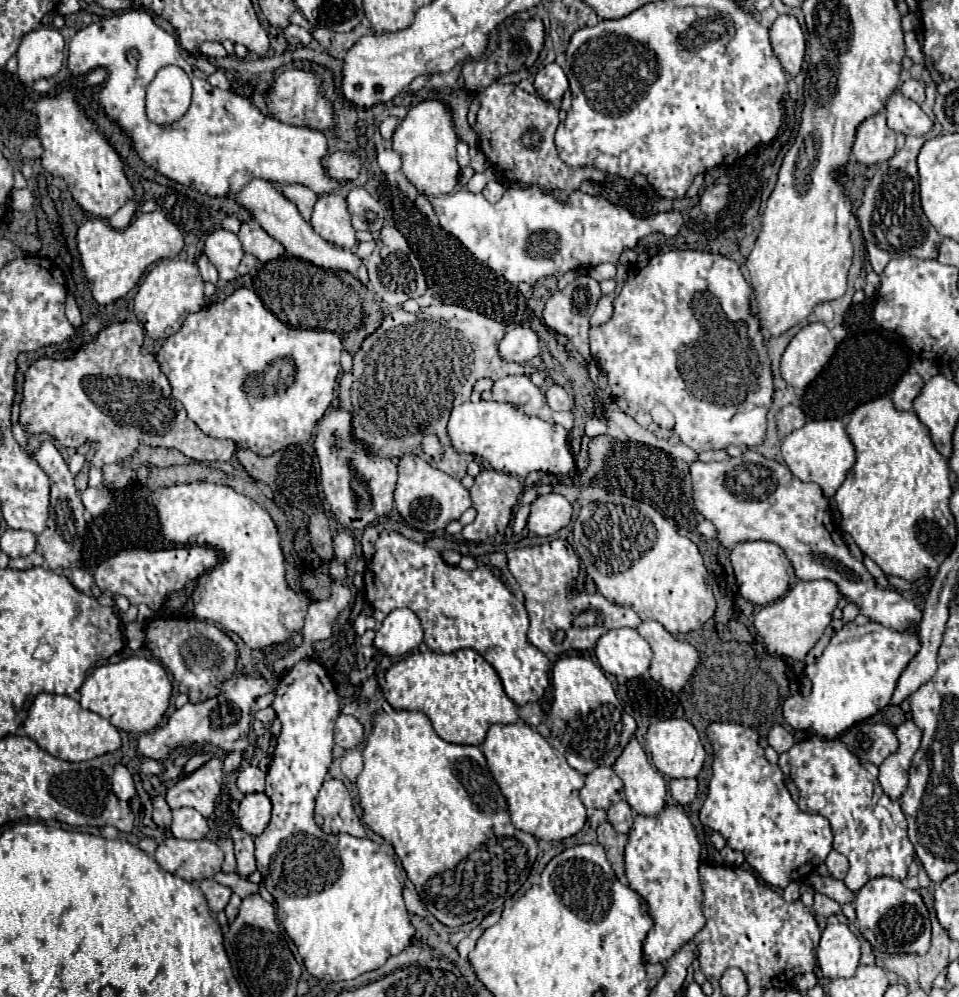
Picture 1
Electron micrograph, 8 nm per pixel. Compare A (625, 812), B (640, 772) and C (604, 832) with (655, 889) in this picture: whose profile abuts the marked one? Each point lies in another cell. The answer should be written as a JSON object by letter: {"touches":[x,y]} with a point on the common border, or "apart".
{"A":{"touches":[631,824]},"B":{"touches":[651,815]},"C":{"touches":[624,860]}}

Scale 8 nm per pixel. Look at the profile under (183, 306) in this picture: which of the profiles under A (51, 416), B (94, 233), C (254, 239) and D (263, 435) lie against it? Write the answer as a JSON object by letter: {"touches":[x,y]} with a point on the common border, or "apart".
{"A":{"touches":[141,325]},"B":{"touches":[157,261]},"C":"apart","D":{"touches":[181,324]}}

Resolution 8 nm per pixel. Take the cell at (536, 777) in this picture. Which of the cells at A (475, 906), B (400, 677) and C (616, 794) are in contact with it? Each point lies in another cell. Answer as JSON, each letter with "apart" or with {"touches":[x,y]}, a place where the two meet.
{"A":{"touches":[505,799]},"B":{"touches":[496,723]},"C":{"touches":[580,797]}}

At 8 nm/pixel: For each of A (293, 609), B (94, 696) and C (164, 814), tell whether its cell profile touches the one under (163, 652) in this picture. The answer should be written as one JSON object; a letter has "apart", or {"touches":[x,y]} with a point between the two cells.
{"A":{"touches":[217,626]},"B":{"touches":[166,670]},"C":"apart"}

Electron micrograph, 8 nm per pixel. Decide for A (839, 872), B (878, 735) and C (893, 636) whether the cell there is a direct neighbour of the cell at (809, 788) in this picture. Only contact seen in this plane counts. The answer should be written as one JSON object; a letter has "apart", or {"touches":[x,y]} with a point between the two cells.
{"A":{"touches":[847,861]},"B":{"touches":[856,755]},"C":{"touches":[824,738]}}

